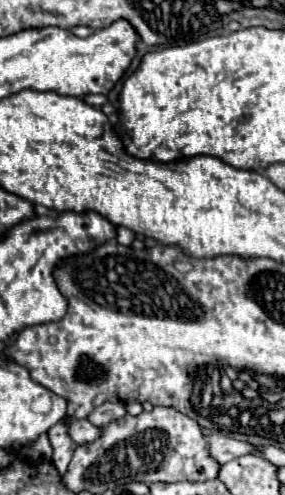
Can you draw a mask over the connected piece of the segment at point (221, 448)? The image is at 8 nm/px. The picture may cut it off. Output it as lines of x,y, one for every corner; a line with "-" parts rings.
213,433
213,435
207,437
207,445
209,445
209,455
217,463
221,463
221,465
225,465
225,463
229,463
235,457
241,457
245,453
255,453
253,445
237,441
237,439
229,439
229,437
217,435
217,433

